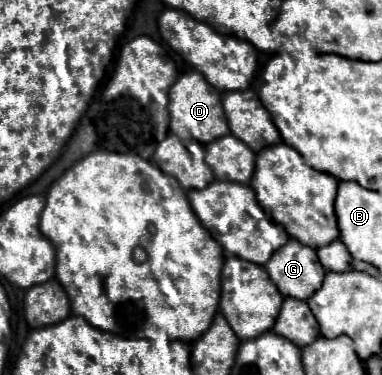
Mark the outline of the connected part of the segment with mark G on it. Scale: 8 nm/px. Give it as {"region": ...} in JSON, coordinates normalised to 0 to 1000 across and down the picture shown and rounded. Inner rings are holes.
{"region":[[[759,637],[712,680],[712,691],[696,701],[696,723],[728,776],[743,792],[770,797],[806,797],[843,765],[853,733],[827,669],[780,648],[775,637]]]}

